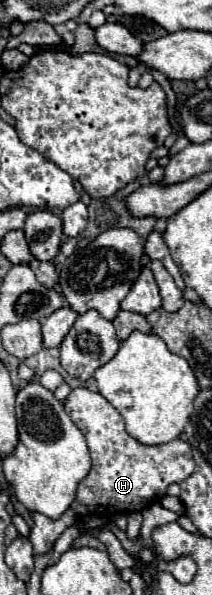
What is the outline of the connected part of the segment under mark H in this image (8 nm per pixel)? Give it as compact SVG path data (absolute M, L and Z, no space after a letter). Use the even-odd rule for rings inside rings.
M86 386L74 388L70 392L64 402L64 410L86 436L92 456L92 468L88 476L80 482L74 504L58 520L50 520L44 514L32 514L34 528L30 530L30 540L34 544L34 554L48 554L58 536L68 526L72 526L76 518L88 516L92 512L108 518L108 504L110 516L140 512L150 504L162 500L166 496L166 488L172 482L182 482L194 472L192 450L186 440L176 438L158 446L140 444L126 432L124 418L118 414L118 410L104 396L100 396L98 392L90 392Z

